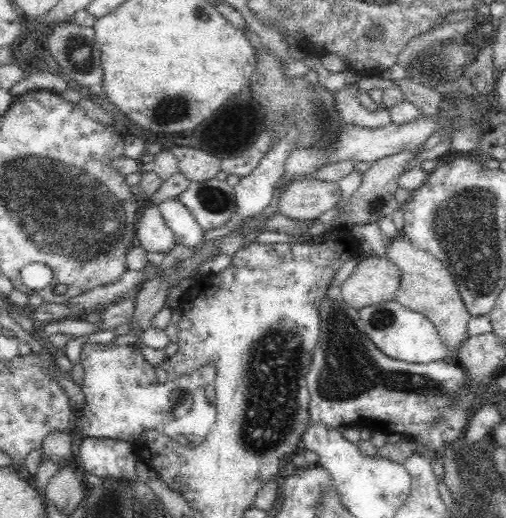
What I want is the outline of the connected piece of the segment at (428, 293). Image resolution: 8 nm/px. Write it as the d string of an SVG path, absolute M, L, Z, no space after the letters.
M401 234L387 242L386 258L400 269L401 282L395 300L410 310L423 314L433 326L444 346L454 352L468 340L468 320L470 313L462 301L459 289L451 274L436 257L422 249L417 249Z

